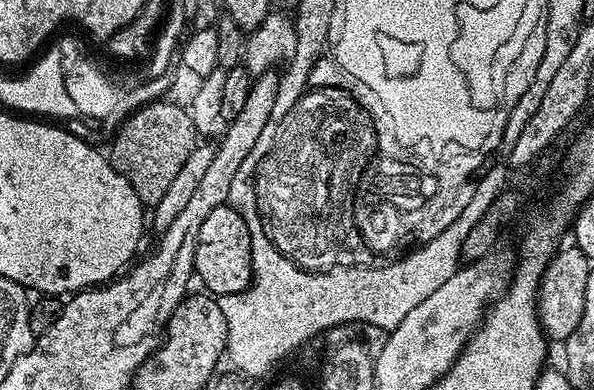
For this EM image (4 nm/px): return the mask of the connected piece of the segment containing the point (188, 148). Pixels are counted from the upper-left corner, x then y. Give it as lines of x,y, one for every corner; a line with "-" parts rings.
157,98
151,104
136,109
115,133
110,163
118,174
130,182
134,194
138,194
141,204
155,206
166,194
170,182
178,175
178,170
190,158
196,149
198,133
187,108
171,105
163,98

